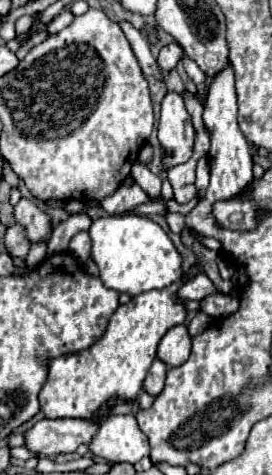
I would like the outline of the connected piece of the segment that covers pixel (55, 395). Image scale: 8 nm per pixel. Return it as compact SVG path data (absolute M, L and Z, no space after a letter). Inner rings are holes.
M194 264L180 282L134 296L128 304L118 306L106 332L90 348L48 360L48 378L40 390L40 408L46 418L88 418L110 396L134 400L142 390L142 382L152 360L156 358L160 338L172 326L184 324L186 320L188 310L182 302L178 302L176 292L180 290L180 284L186 284L196 274L198 266Z

